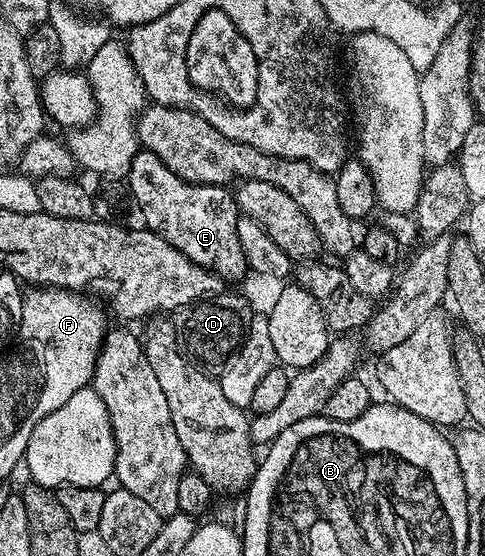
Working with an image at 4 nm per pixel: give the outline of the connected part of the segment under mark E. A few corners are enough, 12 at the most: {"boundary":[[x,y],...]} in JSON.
{"boundary":[[138,149],[142,223],[223,280],[245,277],[237,199]]}

